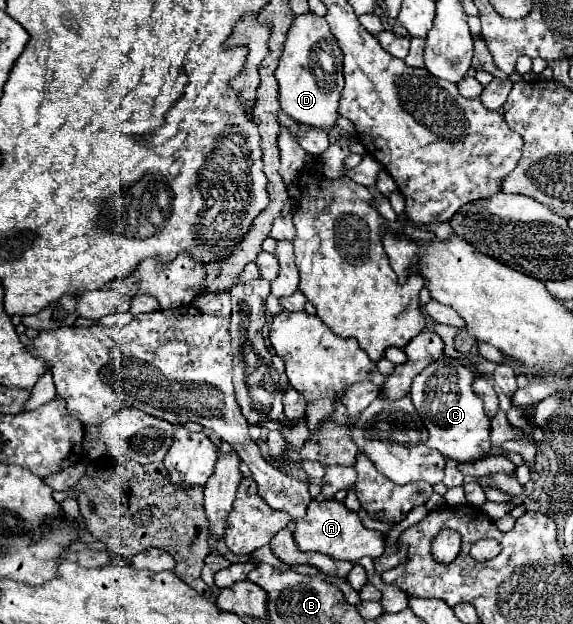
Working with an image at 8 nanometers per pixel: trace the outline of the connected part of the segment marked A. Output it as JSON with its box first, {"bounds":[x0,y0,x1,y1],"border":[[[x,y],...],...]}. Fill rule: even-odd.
{"bounds":[292,500,386,562],"border":[[[320,500],[320,502],[310,502],[308,512],[300,524],[294,524],[292,528],[294,540],[302,552],[320,552],[326,554],[334,560],[350,560],[356,562],[364,556],[378,558],[384,552],[386,546],[386,536],[378,530],[368,530],[364,528],[360,516],[354,510],[348,510],[342,502],[338,500]]]}

